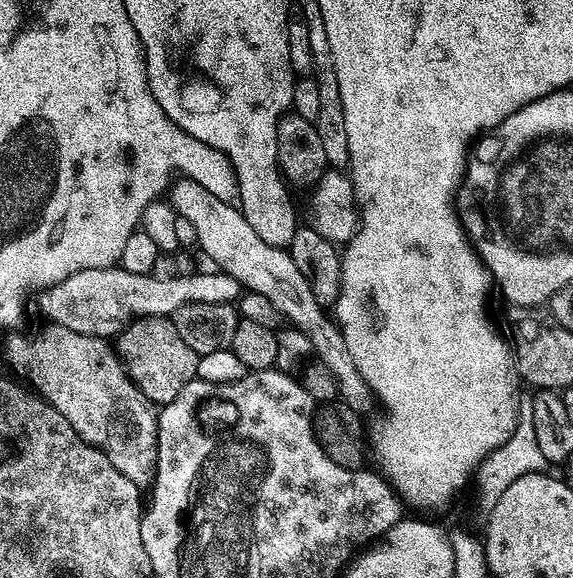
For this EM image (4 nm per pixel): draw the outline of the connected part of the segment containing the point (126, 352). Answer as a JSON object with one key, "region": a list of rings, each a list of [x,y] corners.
{"region":[[[147,315],[128,323],[116,336],[115,352],[125,374],[146,399],[154,405],[175,401],[179,393],[193,379],[197,378],[197,356],[179,337],[172,318],[164,315]]]}

